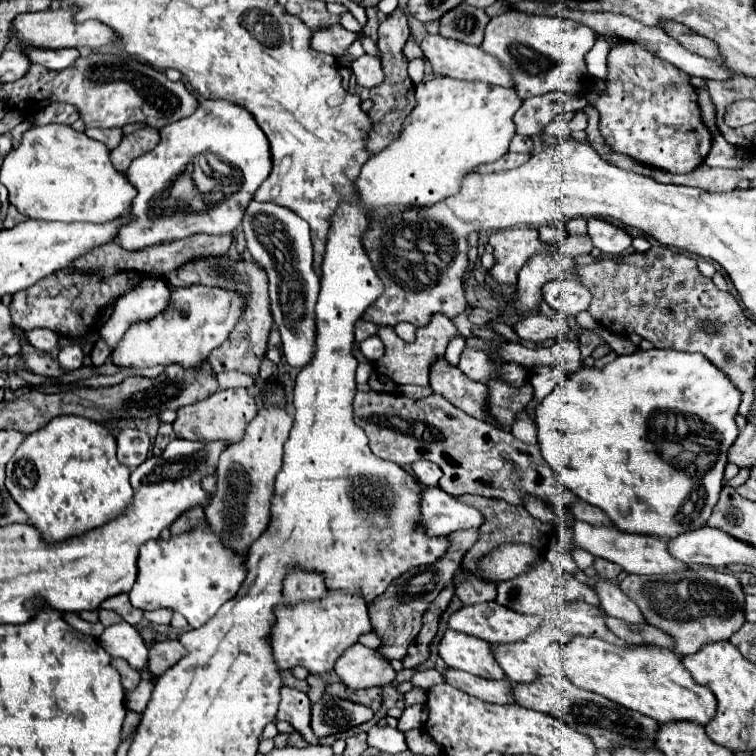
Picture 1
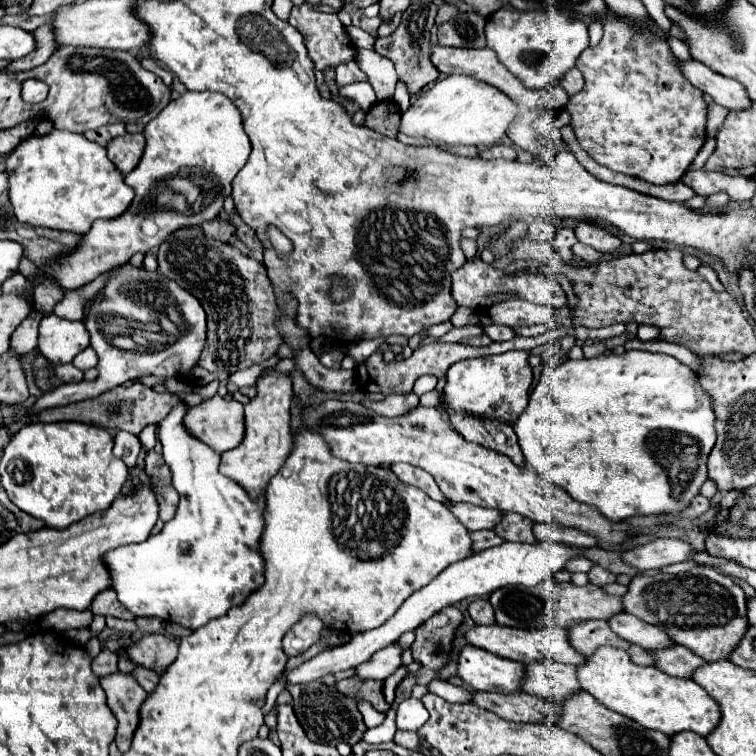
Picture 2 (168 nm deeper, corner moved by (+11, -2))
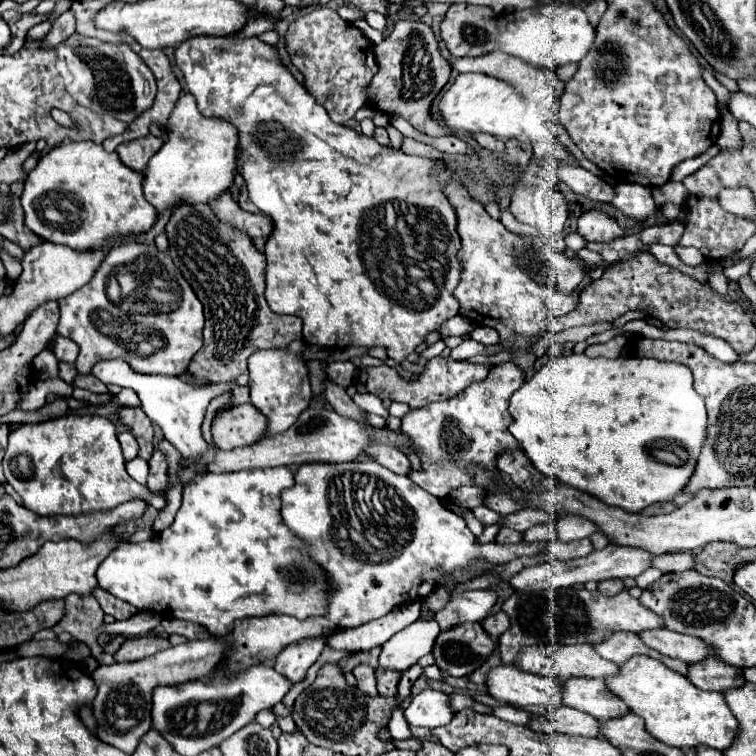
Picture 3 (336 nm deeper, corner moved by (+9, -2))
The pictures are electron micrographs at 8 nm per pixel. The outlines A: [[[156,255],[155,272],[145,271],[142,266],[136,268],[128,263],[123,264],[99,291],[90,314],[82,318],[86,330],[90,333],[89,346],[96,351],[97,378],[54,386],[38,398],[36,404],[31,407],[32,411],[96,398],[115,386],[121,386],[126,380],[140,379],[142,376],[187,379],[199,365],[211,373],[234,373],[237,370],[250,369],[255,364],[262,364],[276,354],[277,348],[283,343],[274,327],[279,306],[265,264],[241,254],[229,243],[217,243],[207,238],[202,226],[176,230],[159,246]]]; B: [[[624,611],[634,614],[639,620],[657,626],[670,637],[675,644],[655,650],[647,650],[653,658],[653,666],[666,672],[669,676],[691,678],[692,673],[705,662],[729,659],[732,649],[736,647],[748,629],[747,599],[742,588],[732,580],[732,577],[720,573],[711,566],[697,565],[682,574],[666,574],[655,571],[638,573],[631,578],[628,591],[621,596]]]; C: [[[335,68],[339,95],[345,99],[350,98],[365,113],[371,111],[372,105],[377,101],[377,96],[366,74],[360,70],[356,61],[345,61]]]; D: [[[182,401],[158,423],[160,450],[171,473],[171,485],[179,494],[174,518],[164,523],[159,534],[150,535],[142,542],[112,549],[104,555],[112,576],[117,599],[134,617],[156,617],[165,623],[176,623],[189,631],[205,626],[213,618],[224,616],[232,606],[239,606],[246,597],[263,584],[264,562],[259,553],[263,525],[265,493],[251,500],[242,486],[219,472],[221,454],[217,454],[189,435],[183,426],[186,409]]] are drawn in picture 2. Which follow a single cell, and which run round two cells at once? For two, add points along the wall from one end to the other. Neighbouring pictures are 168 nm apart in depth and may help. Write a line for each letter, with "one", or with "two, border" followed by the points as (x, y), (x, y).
A: two, border (156, 271), (189, 291), (203, 307), (206, 316), (206, 336), (197, 361), (198, 365)
B: two, border (675, 644), (680, 643), (684, 645), (705, 661)
C: two, border (366, 79), (359, 79), (338, 87)
D: one

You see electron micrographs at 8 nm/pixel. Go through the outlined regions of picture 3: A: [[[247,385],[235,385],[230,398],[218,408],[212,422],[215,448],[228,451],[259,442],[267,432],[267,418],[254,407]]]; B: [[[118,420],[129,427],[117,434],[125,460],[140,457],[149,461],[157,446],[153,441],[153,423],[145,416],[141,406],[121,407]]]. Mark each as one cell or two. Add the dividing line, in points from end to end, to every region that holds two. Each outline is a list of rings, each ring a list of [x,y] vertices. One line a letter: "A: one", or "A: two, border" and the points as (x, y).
A: two, border (250, 403), (246, 402), (227, 409), (223, 408), (218, 412)
B: two, border (128, 429), (138, 444), (137, 456)

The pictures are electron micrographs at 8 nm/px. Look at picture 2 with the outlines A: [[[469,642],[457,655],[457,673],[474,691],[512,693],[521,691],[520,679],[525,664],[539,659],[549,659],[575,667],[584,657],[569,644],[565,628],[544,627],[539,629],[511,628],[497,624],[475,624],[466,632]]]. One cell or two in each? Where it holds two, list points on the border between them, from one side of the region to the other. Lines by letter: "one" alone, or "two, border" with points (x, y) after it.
A: two, border (468, 643), (487, 649), (497, 655), (515, 659), (524, 664)

